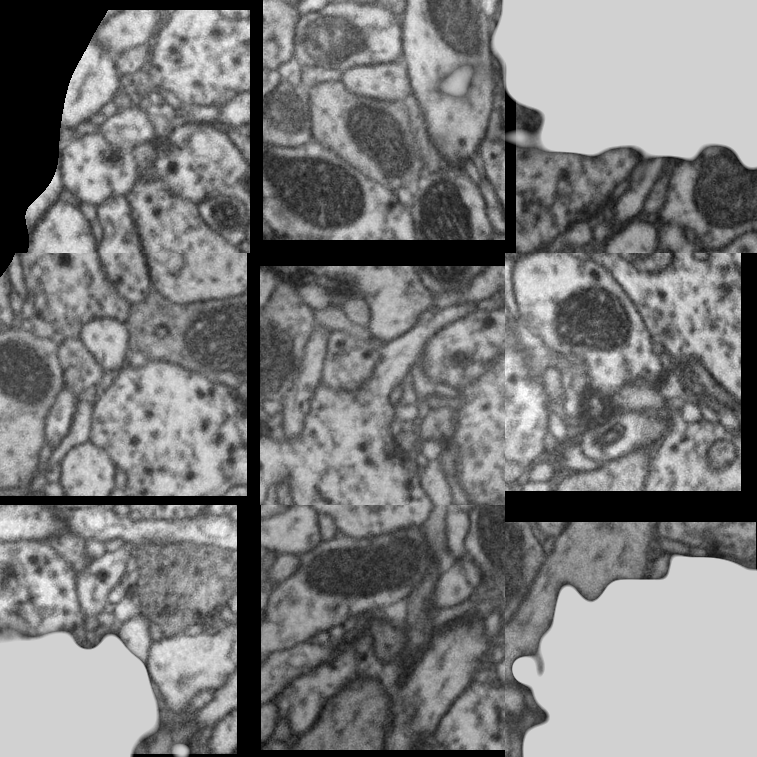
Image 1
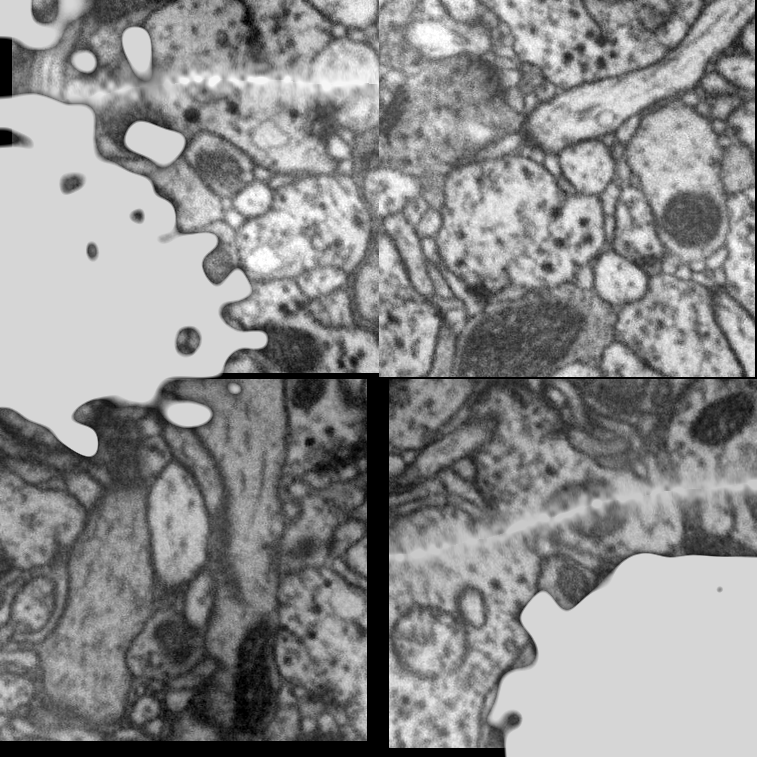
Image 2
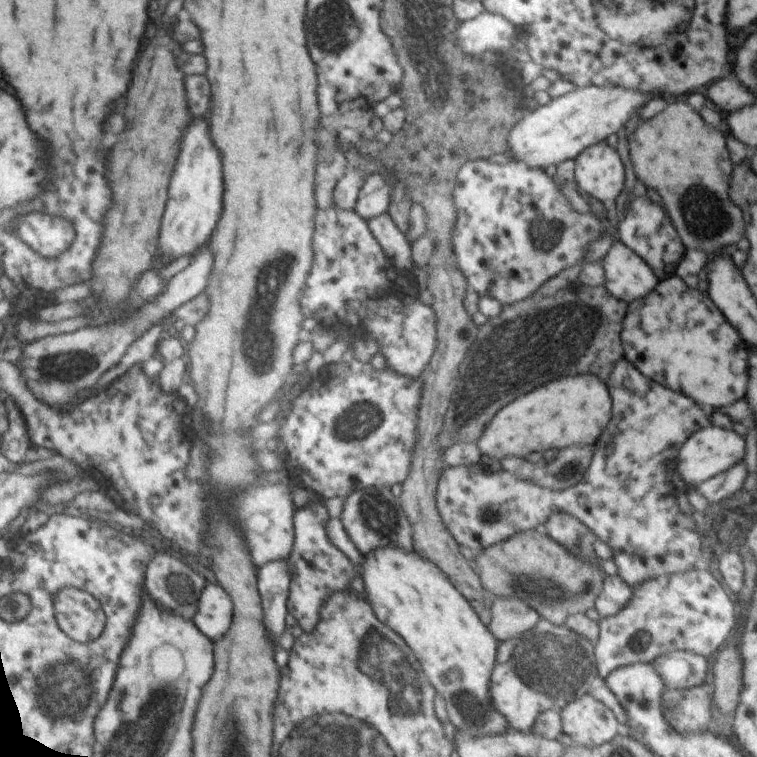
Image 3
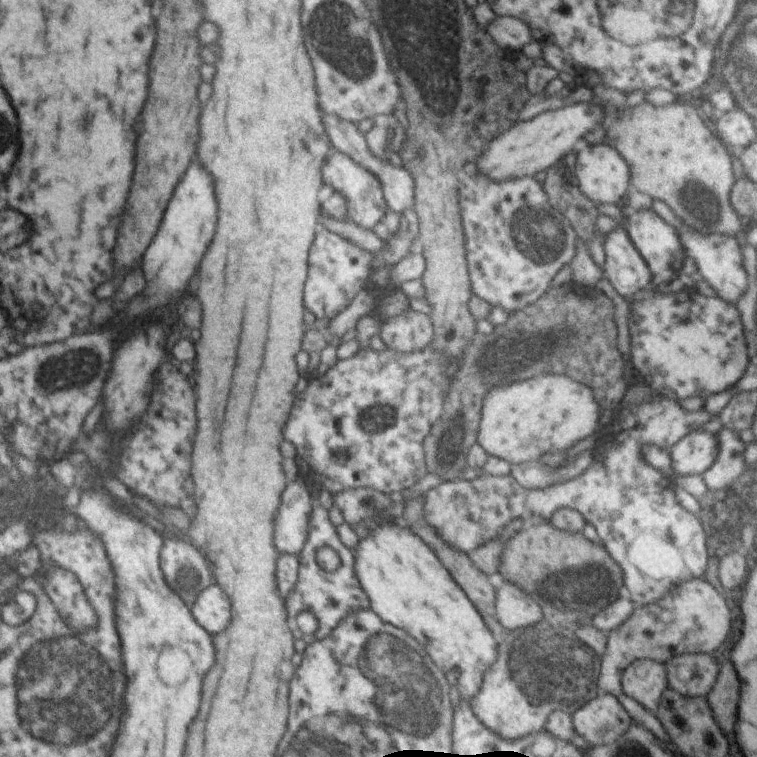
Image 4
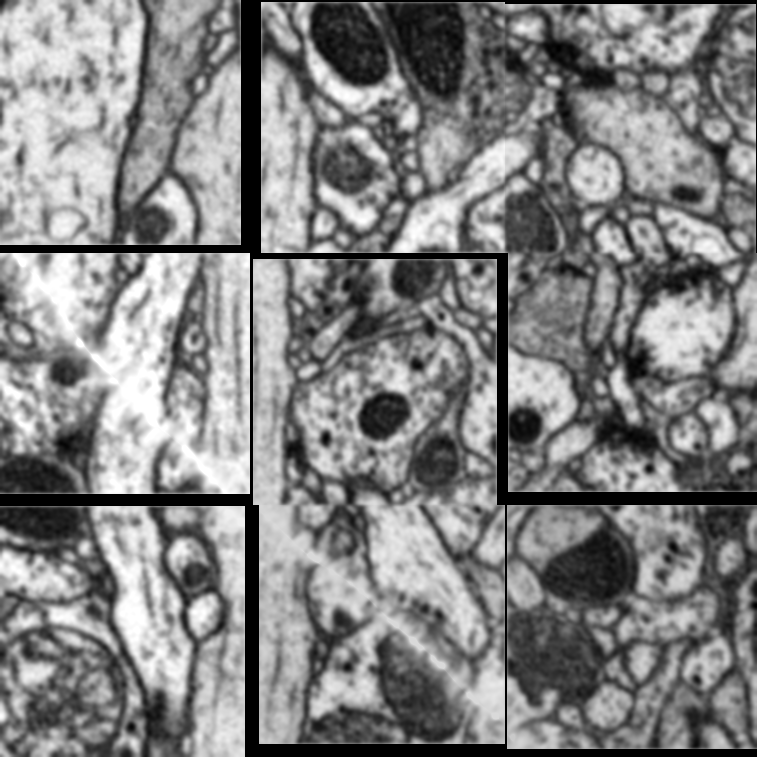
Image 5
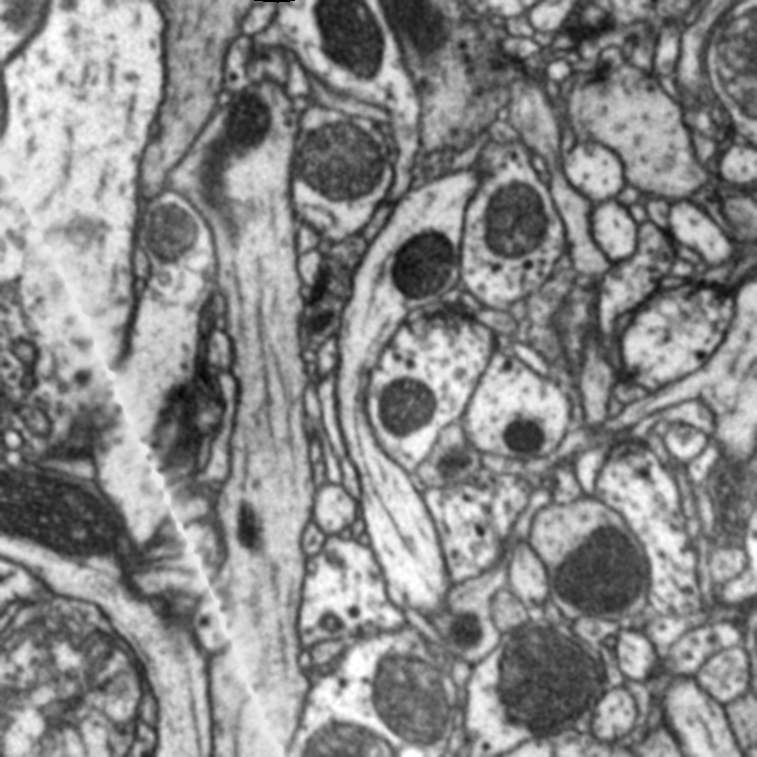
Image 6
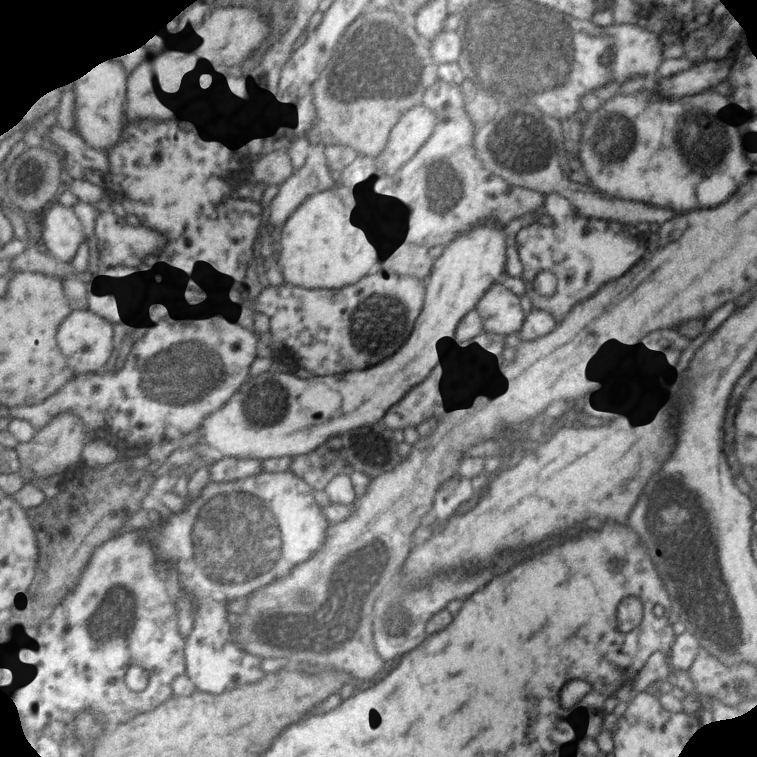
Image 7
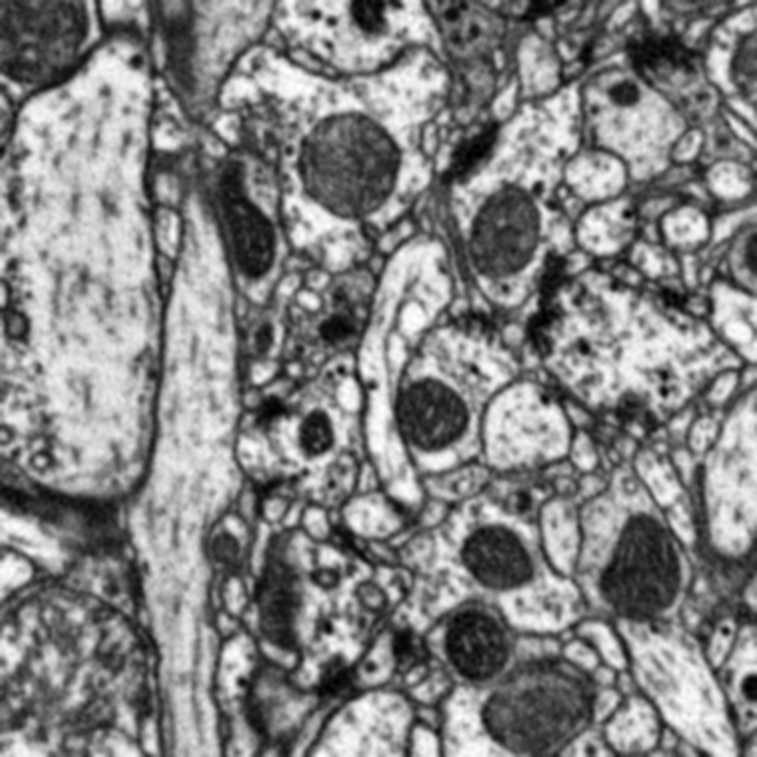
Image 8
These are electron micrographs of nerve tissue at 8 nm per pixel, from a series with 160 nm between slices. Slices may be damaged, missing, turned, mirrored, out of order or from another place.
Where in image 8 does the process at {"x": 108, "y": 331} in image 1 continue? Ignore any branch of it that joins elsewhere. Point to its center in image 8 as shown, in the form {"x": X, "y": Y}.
{"x": 607, "y": 228}

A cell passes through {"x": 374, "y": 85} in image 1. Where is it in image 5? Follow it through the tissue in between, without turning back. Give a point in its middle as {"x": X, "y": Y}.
{"x": 523, "y": 585}

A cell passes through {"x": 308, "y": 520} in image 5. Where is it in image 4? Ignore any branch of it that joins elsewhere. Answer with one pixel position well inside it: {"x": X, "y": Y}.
{"x": 293, "y": 521}

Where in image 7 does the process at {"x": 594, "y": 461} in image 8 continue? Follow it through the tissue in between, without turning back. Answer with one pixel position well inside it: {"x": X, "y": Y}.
{"x": 315, "y": 176}

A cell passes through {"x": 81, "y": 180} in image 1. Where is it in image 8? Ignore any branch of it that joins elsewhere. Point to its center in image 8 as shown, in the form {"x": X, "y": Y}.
{"x": 703, "y": 435}

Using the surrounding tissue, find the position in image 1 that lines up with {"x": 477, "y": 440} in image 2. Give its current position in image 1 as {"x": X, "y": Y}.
{"x": 647, "y": 421}

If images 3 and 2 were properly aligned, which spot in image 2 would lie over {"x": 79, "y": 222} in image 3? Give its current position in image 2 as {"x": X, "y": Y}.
{"x": 60, "y": 585}

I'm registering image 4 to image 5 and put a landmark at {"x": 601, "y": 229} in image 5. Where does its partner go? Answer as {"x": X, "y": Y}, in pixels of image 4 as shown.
{"x": 608, "y": 231}

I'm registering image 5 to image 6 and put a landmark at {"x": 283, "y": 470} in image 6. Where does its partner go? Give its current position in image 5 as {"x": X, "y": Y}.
{"x": 273, "y": 478}

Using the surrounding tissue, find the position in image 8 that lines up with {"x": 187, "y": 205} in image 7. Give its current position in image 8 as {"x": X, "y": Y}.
{"x": 634, "y": 341}

